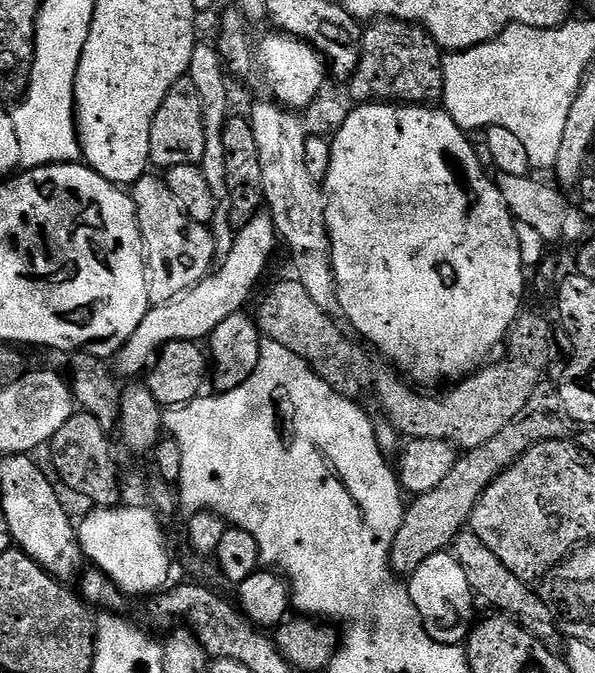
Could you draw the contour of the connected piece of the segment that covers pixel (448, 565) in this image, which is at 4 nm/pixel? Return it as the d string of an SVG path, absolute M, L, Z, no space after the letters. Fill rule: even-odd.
M442 551L431 555L412 573L406 587L408 596L432 640L440 644L460 644L467 637L467 626L457 622L461 617L469 616L472 604L474 605L474 597L465 571L457 563L453 553Z

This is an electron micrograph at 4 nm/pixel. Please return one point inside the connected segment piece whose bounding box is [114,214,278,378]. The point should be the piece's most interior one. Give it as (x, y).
(193, 315)

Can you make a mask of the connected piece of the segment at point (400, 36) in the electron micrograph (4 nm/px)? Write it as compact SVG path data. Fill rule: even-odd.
M383 18L369 23L365 28L368 29L365 30L364 37L360 36L358 40L360 61L346 84L346 93L349 99L357 105L391 102L413 106L428 106L441 99L444 90L444 74L441 71L442 52L423 28L415 24L405 24L403 20Z

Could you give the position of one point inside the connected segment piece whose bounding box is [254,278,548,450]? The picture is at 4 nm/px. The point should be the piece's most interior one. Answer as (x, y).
(481, 405)

